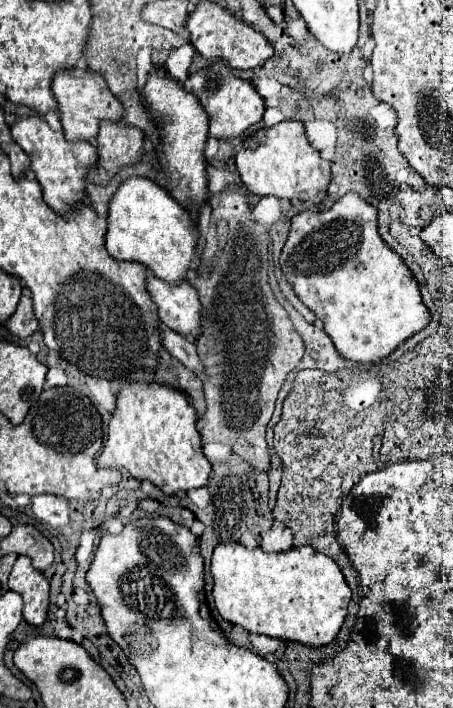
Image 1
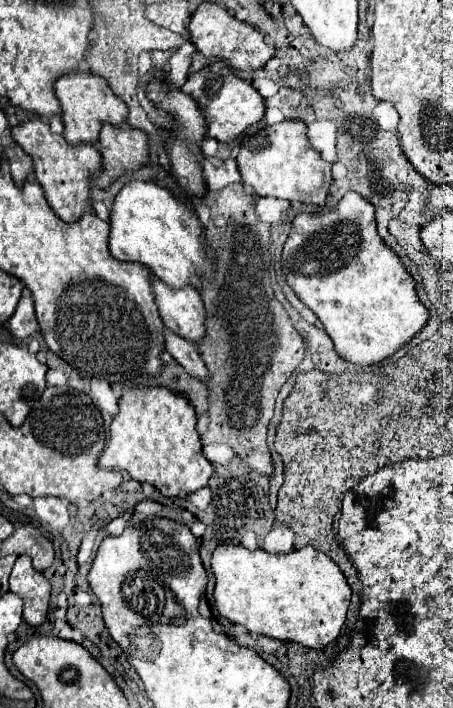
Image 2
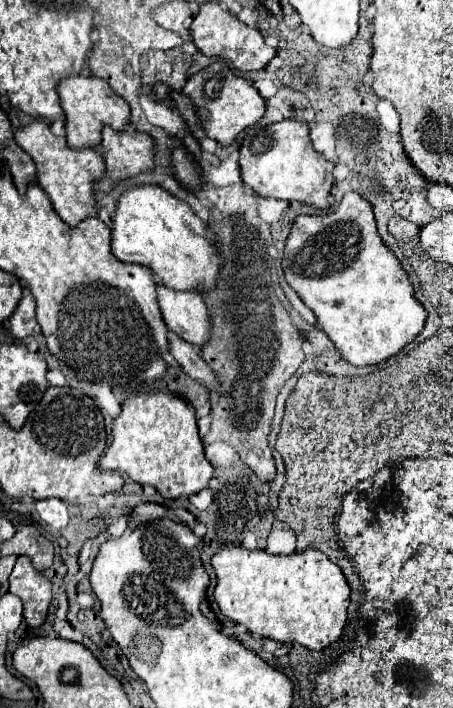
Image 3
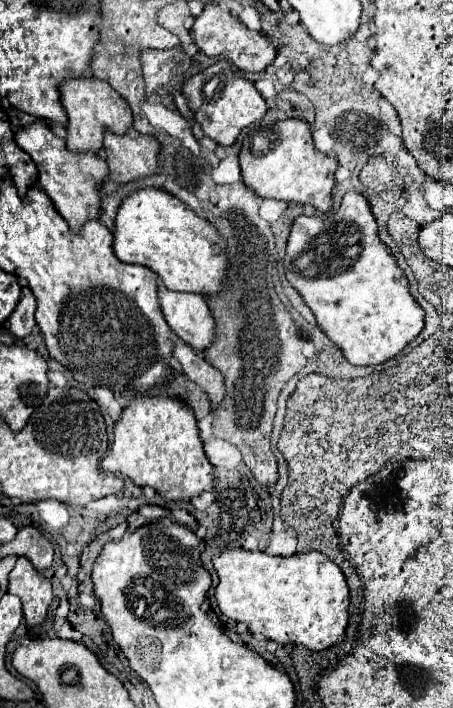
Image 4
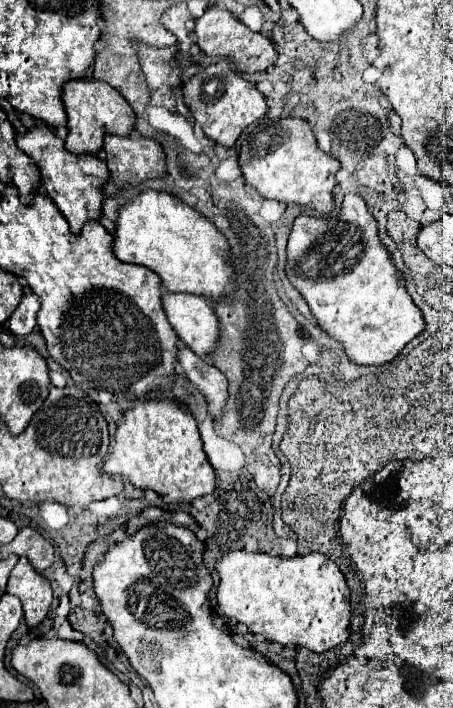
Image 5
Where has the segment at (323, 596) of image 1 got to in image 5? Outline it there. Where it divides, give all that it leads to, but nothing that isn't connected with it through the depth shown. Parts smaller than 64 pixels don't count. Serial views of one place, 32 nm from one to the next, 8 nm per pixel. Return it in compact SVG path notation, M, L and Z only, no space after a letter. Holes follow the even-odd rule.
M234 550L226 552L220 560L216 560L216 570L220 574L220 586L216 590L216 598L222 614L246 624L252 634L260 634L268 642L278 642L282 646L288 644L304 646L312 652L324 652L348 640L350 588L340 568L324 554L310 552L306 556L282 558L264 552Z

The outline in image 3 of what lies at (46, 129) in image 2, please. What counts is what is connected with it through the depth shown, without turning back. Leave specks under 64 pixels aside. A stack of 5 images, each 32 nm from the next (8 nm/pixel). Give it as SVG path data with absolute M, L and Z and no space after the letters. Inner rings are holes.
M34 120L32 124L14 130L14 140L32 156L36 164L36 180L64 222L76 226L84 216L96 216L92 182L104 174L104 160L94 148L70 148L64 138L50 132L48 122L44 120Z

